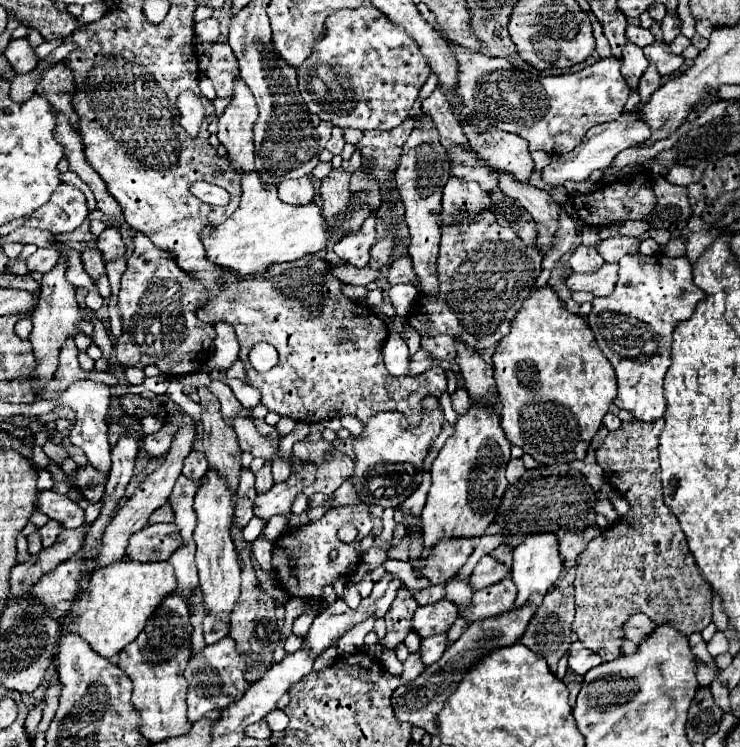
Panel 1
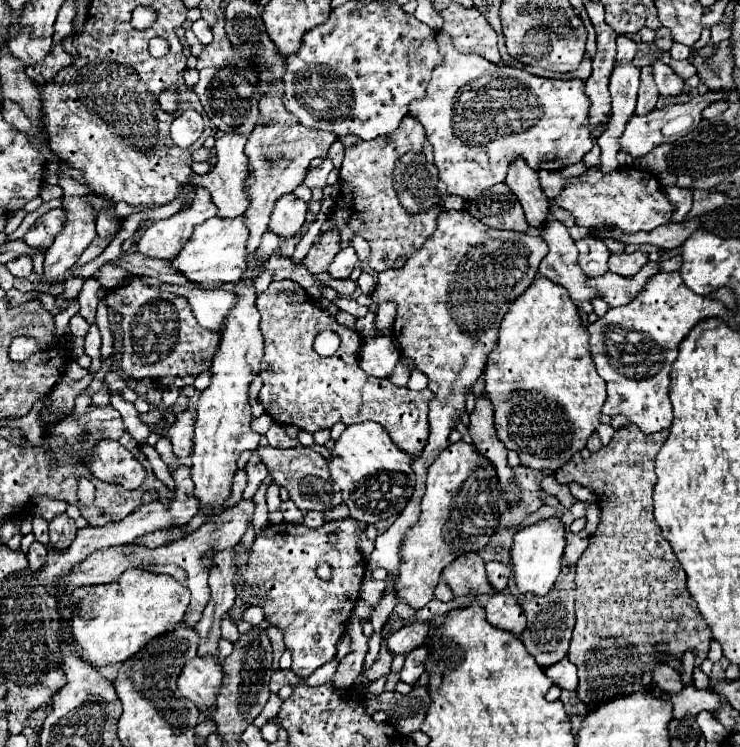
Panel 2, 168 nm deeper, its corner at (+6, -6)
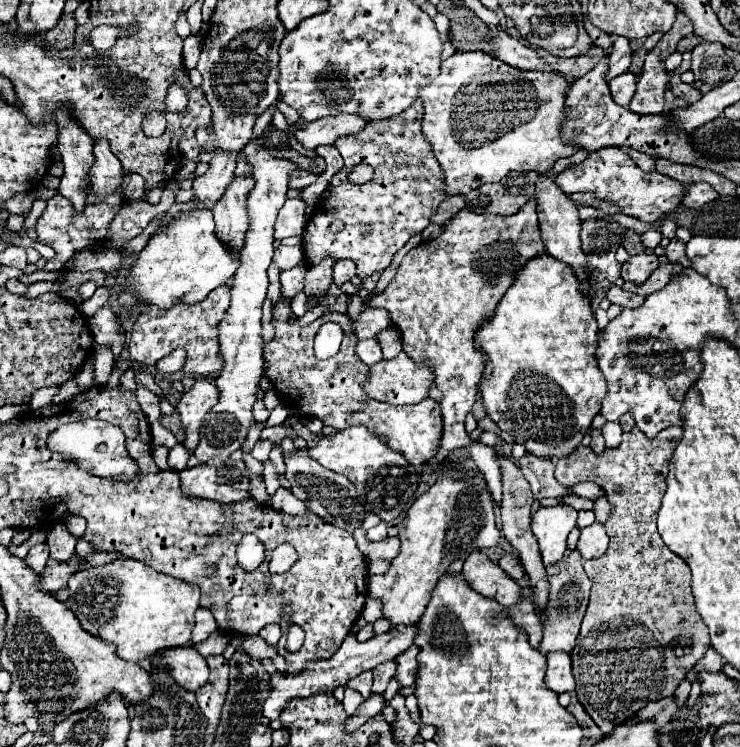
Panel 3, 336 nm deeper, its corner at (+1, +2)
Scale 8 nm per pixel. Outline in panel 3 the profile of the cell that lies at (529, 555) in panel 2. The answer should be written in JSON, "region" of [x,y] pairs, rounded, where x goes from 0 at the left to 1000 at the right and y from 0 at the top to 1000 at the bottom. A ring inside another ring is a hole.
{"region":[[[764,676],[731,679],[720,687],[718,708],[726,719],[736,759],[750,756],[761,748],[766,738],[766,716],[778,704],[778,697],[780,684]]]}

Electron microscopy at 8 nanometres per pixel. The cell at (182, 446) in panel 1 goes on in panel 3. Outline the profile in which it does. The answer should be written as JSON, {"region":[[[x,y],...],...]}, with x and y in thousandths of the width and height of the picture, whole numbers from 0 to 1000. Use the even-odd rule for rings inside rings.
{"region":[[[266,505],[258,523],[247,526],[239,550],[245,556],[245,572],[250,577],[247,596],[253,598],[255,606],[261,606],[264,596],[269,596],[272,566],[293,534],[296,534],[296,523],[291,521],[288,505]]]}

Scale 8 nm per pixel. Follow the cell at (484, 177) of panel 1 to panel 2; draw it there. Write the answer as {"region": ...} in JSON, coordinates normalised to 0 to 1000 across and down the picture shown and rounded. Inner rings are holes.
{"region":[[[603,41],[589,44],[589,58],[600,84],[586,92],[584,108],[576,119],[576,130],[554,138],[554,154],[562,157],[573,173],[576,183],[586,197],[586,216],[595,240],[605,248],[608,261],[619,261],[627,269],[641,269],[654,253],[684,240],[686,224],[697,213],[708,213],[722,229],[751,229],[773,218],[784,218],[786,210],[800,199],[800,186],[792,178],[795,141],[786,124],[789,108],[784,106],[735,106],[714,95],[668,87],[643,71],[622,71],[614,66],[611,52]]]}

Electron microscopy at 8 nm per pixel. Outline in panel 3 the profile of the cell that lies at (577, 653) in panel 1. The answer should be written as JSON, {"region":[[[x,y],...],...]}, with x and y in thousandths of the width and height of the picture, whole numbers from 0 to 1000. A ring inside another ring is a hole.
{"region":[[[739,874],[739,914],[750,928],[772,928],[777,922],[777,906],[772,898],[769,874]]]}

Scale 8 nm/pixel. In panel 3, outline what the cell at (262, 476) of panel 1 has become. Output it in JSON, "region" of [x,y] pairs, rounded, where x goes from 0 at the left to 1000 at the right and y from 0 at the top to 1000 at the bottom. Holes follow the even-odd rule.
{"region":[[[350,588],[350,590],[345,593],[339,609],[342,609],[347,617],[361,617],[366,601],[369,601],[369,593],[364,593],[364,590],[353,590],[353,588]]]}

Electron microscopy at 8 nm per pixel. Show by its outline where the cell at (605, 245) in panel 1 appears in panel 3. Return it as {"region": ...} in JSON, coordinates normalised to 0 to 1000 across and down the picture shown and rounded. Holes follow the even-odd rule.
{"region":[[[861,339],[855,341],[850,349],[842,352],[842,365],[839,371],[845,376],[855,376],[855,379],[869,379],[874,376],[874,371],[888,360],[888,341],[885,339]]]}

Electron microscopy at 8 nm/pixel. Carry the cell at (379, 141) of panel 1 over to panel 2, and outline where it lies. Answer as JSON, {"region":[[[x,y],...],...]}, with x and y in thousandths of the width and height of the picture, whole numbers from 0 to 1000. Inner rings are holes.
{"region":[[[549,154],[532,178],[516,181],[503,189],[492,189],[478,181],[459,183],[459,189],[465,194],[465,218],[459,224],[459,240],[462,240],[459,258],[462,261],[459,266],[451,269],[451,277],[446,288],[441,290],[441,296],[435,299],[432,312],[457,307],[462,333],[473,331],[476,320],[486,315],[489,320],[500,325],[500,347],[497,347],[500,360],[514,365],[514,363],[527,360],[530,352],[541,341],[554,344],[570,328],[570,323],[576,323],[576,317],[581,317],[589,309],[592,288],[600,282],[597,274],[603,264],[595,261],[592,272],[570,285],[551,285],[535,264],[535,256],[530,250],[530,229],[532,229],[535,216],[546,205],[554,205],[554,202],[570,205],[573,191],[576,191],[573,170],[559,157]]]}

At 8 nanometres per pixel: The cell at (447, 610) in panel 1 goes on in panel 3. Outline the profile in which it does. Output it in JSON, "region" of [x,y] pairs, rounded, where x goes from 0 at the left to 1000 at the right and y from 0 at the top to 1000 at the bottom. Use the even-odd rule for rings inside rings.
{"region":[[[550,837],[550,842],[526,842],[523,847],[507,850],[504,855],[499,855],[493,861],[485,861],[482,850],[472,847],[472,853],[464,858],[464,863],[455,869],[455,874],[447,882],[418,885],[415,893],[401,904],[372,901],[366,906],[366,930],[355,941],[355,957],[364,960],[366,965],[373,964],[377,961],[380,949],[396,933],[418,933],[418,930],[426,930],[431,925],[442,925],[442,922],[453,922],[455,917],[466,917],[469,909],[474,909],[474,906],[480,906],[496,896],[507,896],[518,885],[539,880],[539,874],[545,874],[545,869],[553,869],[558,863],[561,853],[564,853],[564,842],[555,842],[555,837]]]}

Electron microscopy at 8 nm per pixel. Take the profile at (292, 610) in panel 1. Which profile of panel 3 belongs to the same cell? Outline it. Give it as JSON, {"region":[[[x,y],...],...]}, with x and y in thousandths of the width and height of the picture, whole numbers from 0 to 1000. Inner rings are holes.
{"region":[[[350,850],[331,853],[326,869],[334,869],[334,874],[342,877],[345,882],[369,882],[369,880],[374,880],[374,866],[372,863],[364,863]]]}

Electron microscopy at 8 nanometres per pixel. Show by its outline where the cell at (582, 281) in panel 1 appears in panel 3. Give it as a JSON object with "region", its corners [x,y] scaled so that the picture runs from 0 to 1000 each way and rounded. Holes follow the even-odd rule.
{"region":[[[899,352],[899,355],[891,355],[891,360],[885,360],[885,365],[880,365],[880,371],[869,382],[850,382],[850,376],[845,376],[839,386],[845,387],[845,390],[853,390],[858,395],[874,398],[874,395],[896,387],[904,379],[904,373],[909,368],[915,368],[915,365],[920,365],[920,355]]]}

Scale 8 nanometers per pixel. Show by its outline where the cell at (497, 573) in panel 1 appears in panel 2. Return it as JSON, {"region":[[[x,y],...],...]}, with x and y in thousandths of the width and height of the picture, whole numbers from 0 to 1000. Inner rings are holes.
{"region":[[[665,751],[665,754],[657,754],[657,767],[659,767],[659,778],[662,783],[670,788],[670,791],[681,791],[686,778],[689,778],[689,770],[692,770],[692,762],[681,754],[673,754],[673,751]]]}

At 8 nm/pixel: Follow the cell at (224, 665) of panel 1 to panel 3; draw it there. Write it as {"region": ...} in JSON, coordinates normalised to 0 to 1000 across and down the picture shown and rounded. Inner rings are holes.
{"region":[[[255,863],[223,871],[220,890],[226,890],[234,909],[255,925],[266,925],[282,909],[282,893],[277,880]]]}

